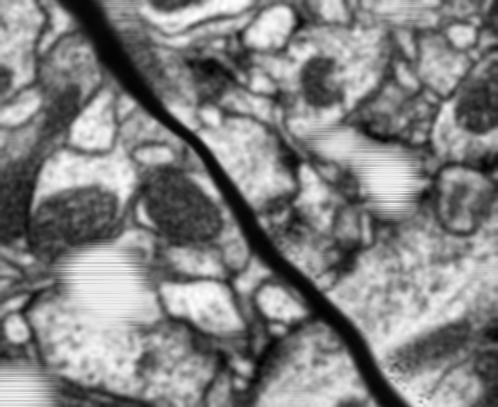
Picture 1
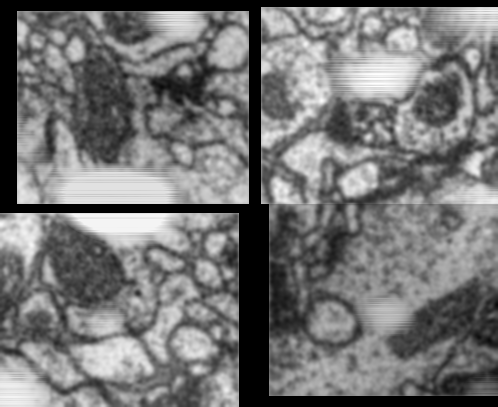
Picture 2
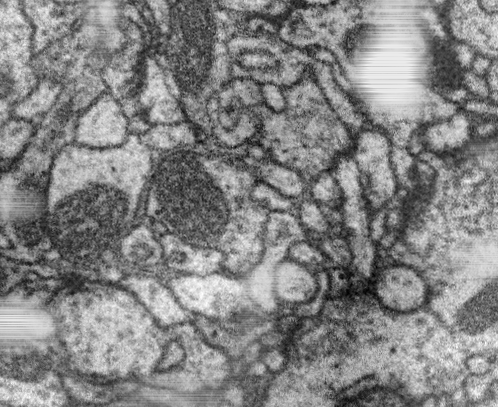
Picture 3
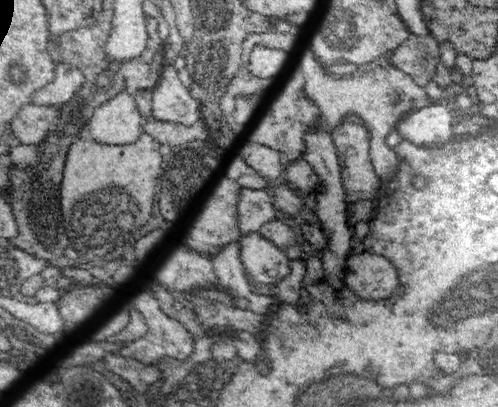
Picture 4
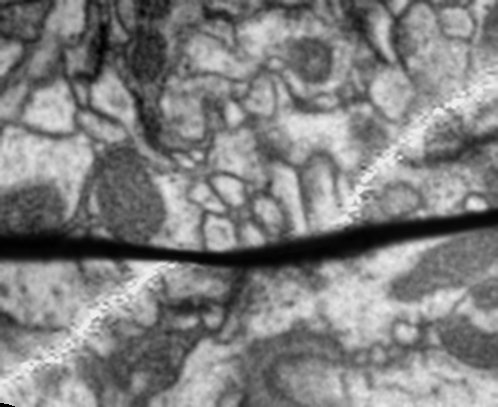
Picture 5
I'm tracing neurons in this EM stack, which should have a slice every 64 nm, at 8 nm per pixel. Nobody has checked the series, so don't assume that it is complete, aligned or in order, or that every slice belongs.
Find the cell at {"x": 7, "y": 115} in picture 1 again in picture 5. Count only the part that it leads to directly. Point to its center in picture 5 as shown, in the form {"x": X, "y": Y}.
{"x": 8, "y": 53}

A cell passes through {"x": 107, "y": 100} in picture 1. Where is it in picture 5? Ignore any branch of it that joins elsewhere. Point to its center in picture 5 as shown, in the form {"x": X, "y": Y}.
{"x": 53, "y": 111}

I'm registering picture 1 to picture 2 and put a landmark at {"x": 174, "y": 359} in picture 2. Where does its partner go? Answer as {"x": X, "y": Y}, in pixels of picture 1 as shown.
{"x": 258, "y": 315}

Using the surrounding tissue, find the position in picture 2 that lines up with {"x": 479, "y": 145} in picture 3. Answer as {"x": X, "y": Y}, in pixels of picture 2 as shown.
{"x": 390, "y": 191}

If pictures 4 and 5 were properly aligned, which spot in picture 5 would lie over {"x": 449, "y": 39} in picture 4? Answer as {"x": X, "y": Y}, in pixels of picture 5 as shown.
{"x": 422, "y": 71}

